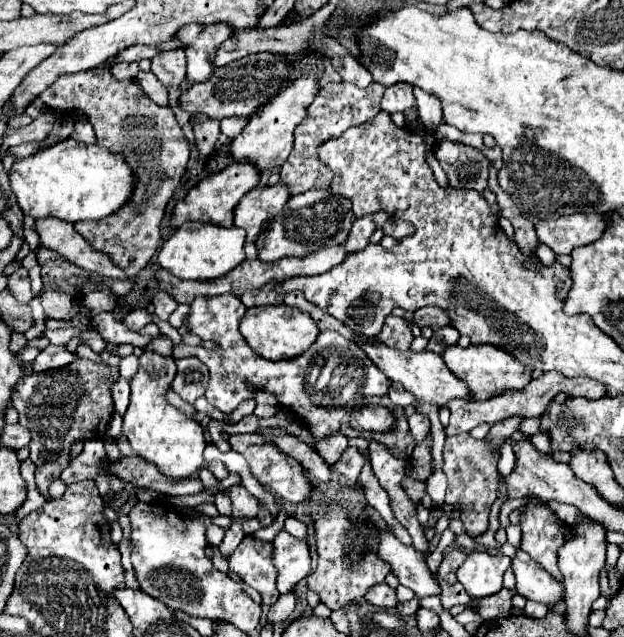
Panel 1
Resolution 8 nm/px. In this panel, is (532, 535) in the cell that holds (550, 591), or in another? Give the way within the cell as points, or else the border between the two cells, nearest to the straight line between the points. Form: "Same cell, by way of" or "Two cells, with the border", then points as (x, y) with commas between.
Two cells, with the border (519, 546), (526, 554), (531, 556), (533, 561), (541, 565), (551, 577), (554, 577), (554, 580), (562, 582)

